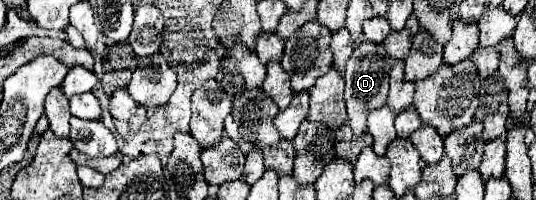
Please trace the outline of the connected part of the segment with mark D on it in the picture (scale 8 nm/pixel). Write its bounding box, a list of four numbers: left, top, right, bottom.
[345,37,393,133]

